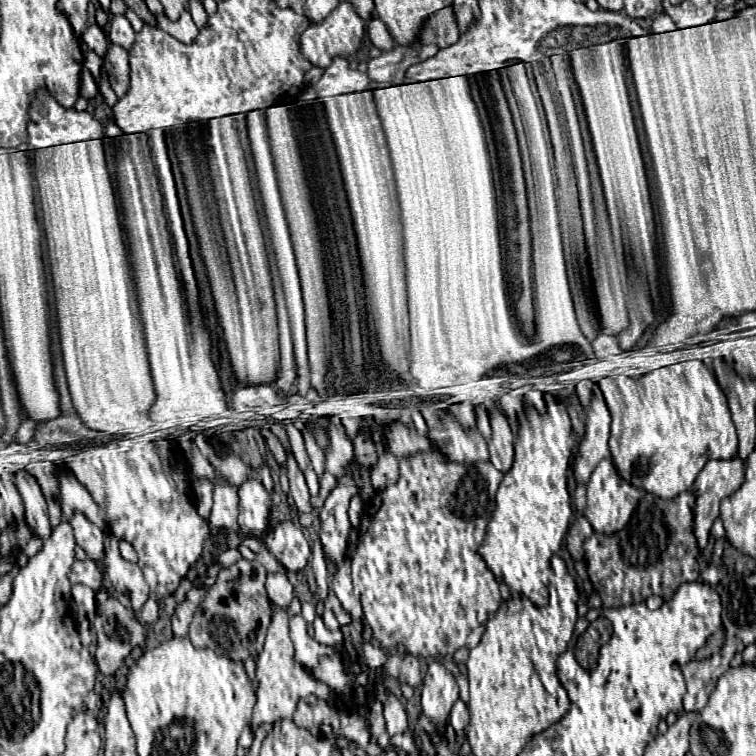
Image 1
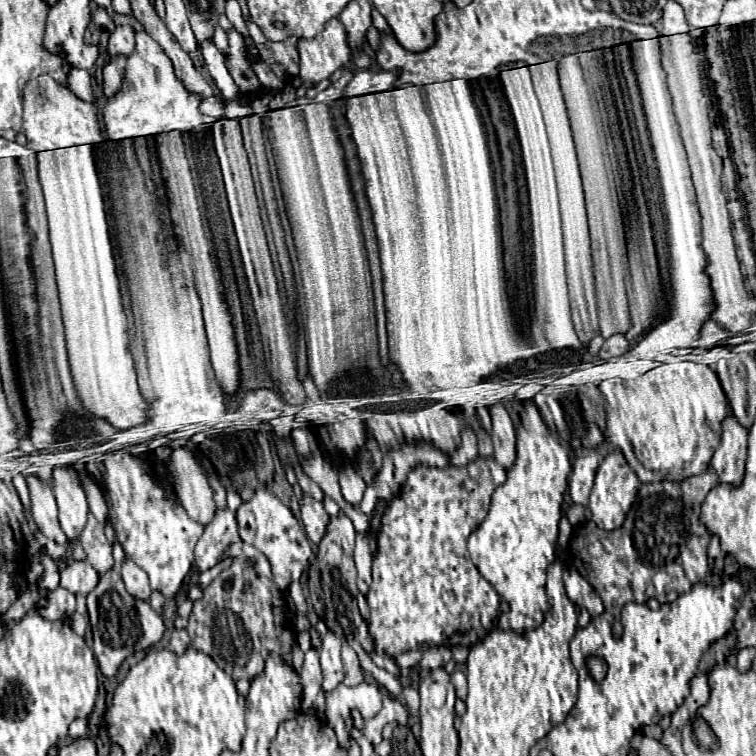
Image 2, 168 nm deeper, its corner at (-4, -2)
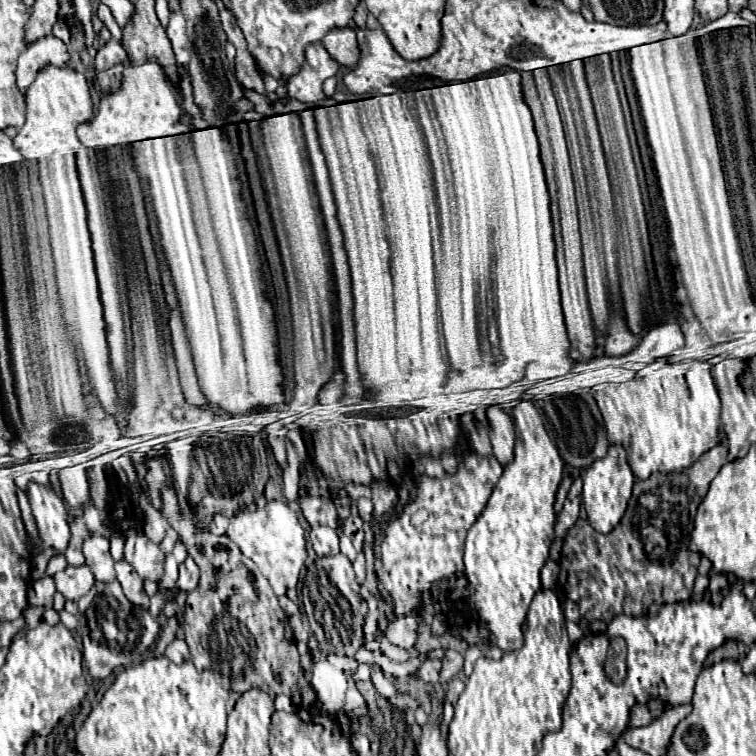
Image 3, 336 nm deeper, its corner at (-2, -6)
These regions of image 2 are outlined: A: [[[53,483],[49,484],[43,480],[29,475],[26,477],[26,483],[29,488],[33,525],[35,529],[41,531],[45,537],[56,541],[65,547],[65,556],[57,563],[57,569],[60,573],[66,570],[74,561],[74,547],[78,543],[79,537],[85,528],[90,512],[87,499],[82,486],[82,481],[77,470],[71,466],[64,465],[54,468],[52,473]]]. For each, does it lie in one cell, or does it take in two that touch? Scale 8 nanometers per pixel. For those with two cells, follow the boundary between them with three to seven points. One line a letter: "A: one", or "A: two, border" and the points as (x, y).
A: two, border (51, 484), (51, 490), (57, 505), (57, 519), (60, 529), (66, 538), (65, 544)

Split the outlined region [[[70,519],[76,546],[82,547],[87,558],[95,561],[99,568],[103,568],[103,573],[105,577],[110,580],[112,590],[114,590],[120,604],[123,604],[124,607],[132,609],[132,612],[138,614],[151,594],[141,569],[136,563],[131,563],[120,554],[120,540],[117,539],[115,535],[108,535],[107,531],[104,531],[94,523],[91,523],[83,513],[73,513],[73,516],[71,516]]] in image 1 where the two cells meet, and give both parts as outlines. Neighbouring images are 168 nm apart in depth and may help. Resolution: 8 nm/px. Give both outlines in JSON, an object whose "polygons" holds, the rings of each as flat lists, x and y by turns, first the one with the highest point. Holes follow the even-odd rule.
{"polygons":[[[73,513,73,516,71,516,70,519,76,546,82,547,87,558,95,561,99,568,103,568,104,542,108,535,107,531,104,531,94,523,91,523,83,513]],[[115,535,106,536,103,573,110,580,120,604,138,614,150,597,150,588,138,565,120,554,119,543,120,540]]]}

